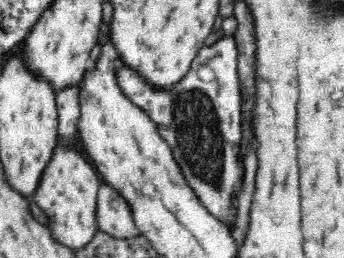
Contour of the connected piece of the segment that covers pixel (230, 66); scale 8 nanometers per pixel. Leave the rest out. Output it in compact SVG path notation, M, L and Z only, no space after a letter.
M233 35L204 47L187 74L168 89L147 81L139 70L119 62L115 82L129 99L155 123L167 141L185 179L207 211L231 231L236 230L238 197L243 192L245 164L241 152L242 90L238 75L238 50Z

